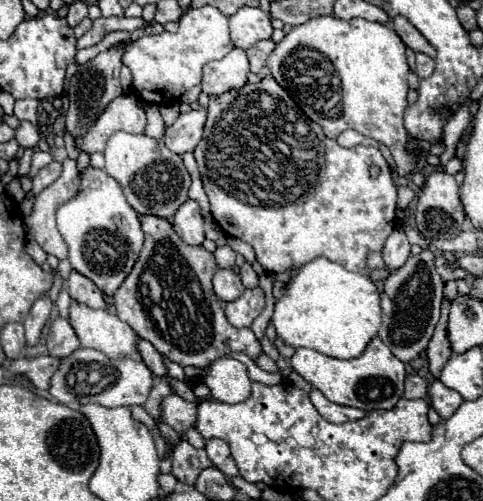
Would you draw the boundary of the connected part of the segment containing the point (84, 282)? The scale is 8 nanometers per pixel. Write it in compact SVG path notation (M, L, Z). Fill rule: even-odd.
M72 270L70 278L66 280L66 290L68 290L70 298L78 304L86 304L90 308L110 310L110 306L104 302L104 294L96 288L96 284L76 270Z

